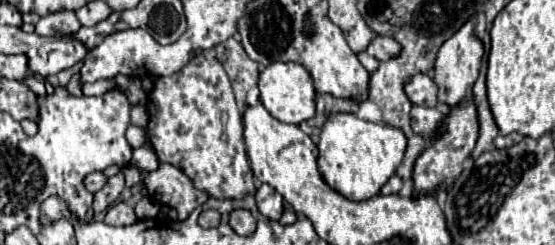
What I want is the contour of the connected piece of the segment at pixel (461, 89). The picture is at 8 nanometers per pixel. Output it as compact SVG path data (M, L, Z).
M469 18L441 48L437 54L435 62L435 82L439 86L439 102L447 106L459 104L465 96L467 90L475 84L475 78L481 68L481 58L483 58L483 42L475 34L475 18Z

